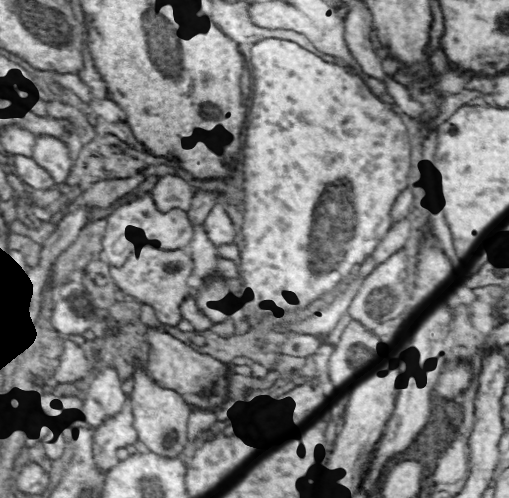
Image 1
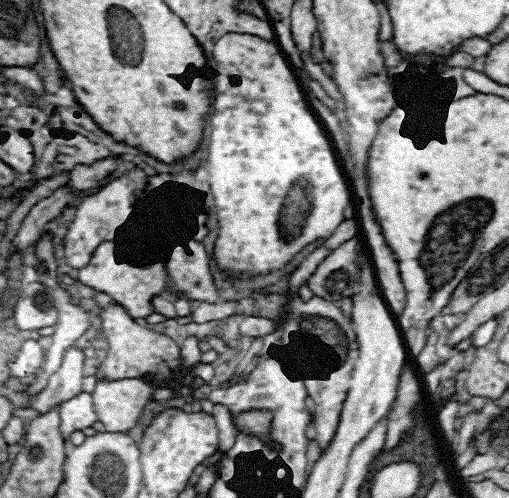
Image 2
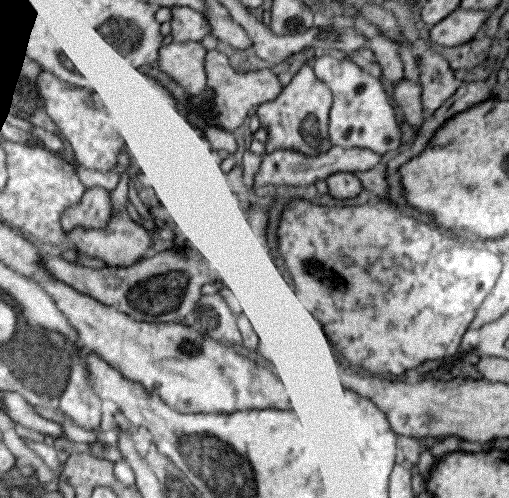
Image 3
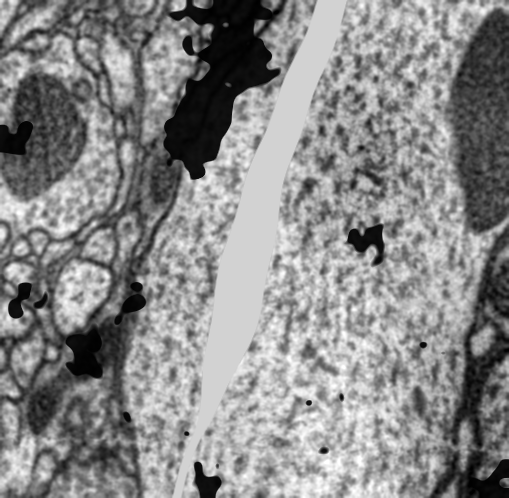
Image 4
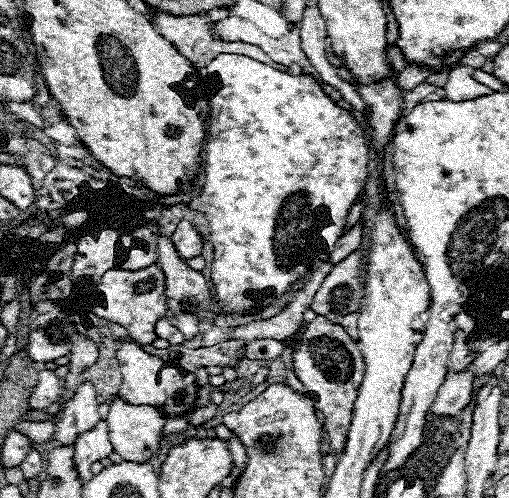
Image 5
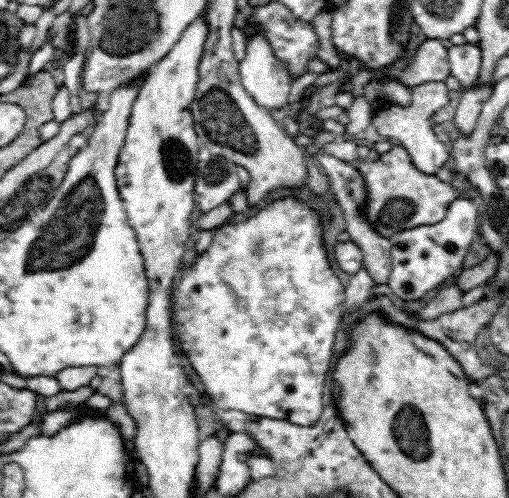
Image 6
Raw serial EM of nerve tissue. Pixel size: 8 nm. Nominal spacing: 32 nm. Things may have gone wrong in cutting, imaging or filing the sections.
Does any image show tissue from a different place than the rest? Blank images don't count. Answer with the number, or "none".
4

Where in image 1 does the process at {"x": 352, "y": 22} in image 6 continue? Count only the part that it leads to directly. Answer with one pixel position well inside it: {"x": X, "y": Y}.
{"x": 216, "y": 468}

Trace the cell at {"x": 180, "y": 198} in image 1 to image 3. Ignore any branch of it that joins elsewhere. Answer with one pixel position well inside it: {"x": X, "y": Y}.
{"x": 289, "y": 167}

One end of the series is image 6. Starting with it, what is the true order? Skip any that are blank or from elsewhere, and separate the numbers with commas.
6, 3, 2, 5, 1

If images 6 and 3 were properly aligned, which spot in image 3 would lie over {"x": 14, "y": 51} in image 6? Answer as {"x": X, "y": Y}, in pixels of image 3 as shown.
{"x": 39, "y": 485}

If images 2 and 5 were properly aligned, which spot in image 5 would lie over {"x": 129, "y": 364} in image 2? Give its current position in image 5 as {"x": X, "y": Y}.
{"x": 142, "y": 391}

